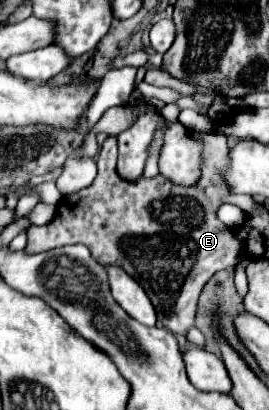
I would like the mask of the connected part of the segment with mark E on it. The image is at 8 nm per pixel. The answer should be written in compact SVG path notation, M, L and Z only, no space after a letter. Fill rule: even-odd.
M192 132L192 136L204 146L200 166L202 174L192 186L178 186L162 174L154 178L140 176L134 182L120 178L116 174L118 140L116 136L108 136L98 154L98 176L94 182L76 194L62 196L52 222L28 228L26 252L46 252L84 244L100 264L132 266L126 270L148 294L156 308L158 322L172 334L186 336L186 332L194 328L202 286L214 272L234 268L242 258L242 244L234 238L232 230L216 218L216 210L222 204L220 198L228 196L220 178L228 156L226 136L216 132ZM126 236L138 240L138 272L134 268L136 242L130 244Z

